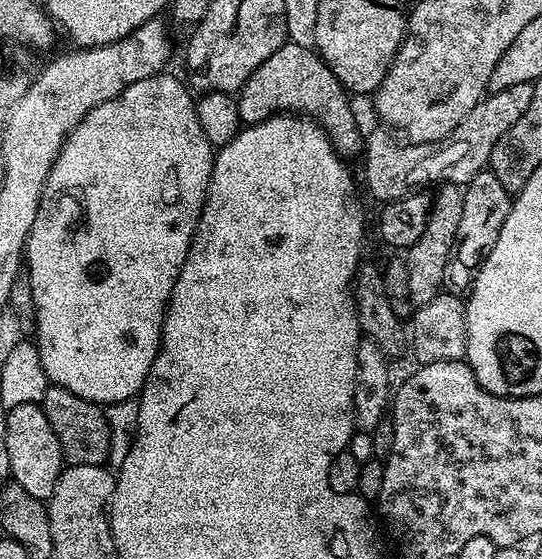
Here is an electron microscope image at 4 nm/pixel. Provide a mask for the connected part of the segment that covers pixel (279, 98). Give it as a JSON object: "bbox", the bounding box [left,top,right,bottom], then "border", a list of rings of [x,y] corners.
{"bbox":[237,41,364,158],"border":[[[288,41],[251,74],[237,93],[237,105],[244,125],[258,124],[271,115],[288,112],[307,115],[327,133],[329,142],[343,158],[357,157],[364,149],[364,135],[349,102],[350,95],[324,59],[314,49]]]}

